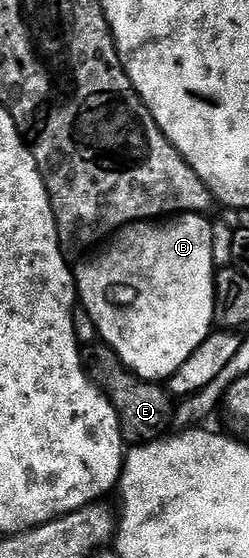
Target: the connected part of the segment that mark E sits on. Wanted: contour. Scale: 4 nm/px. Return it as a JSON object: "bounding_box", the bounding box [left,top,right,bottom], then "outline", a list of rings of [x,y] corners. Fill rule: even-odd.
{"bounding_box":[86,345,174,444],"outline":[[[96,345],[87,352],[86,363],[93,383],[114,405],[125,440],[129,444],[152,443],[167,436],[174,423],[174,399],[159,382],[140,379],[107,345]],[[93,350],[93,351],[92,351]],[[161,387],[161,388],[160,388]],[[168,426],[170,428],[168,428]]]}

